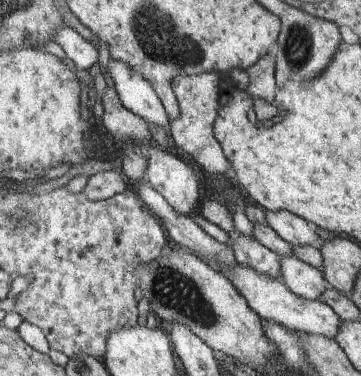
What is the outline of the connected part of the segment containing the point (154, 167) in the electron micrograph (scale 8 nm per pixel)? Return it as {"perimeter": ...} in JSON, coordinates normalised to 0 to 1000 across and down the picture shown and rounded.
{"perimeter":[[[413,386],[407,479],[496,569],[524,572],[557,527],[554,479],[540,452],[468,399]]]}

